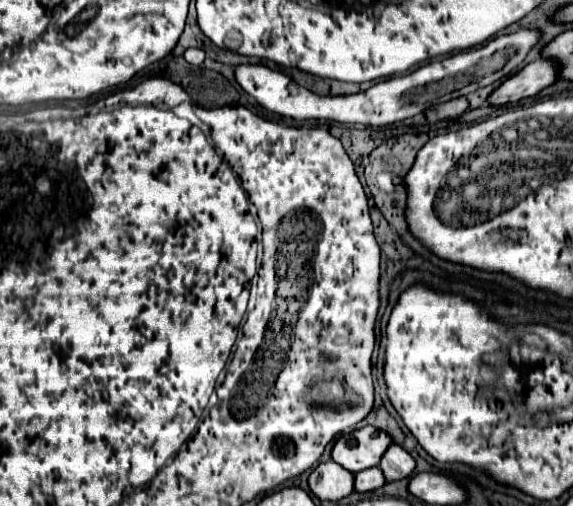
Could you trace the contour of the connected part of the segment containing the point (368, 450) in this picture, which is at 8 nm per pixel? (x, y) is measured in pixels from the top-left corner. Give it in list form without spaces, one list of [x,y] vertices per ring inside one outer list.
[[[364,426],[352,432],[346,432],[338,438],[332,448],[332,460],[344,466],[350,472],[360,472],[372,466],[378,466],[382,454],[392,444],[392,438],[386,430],[376,430],[374,426]]]

